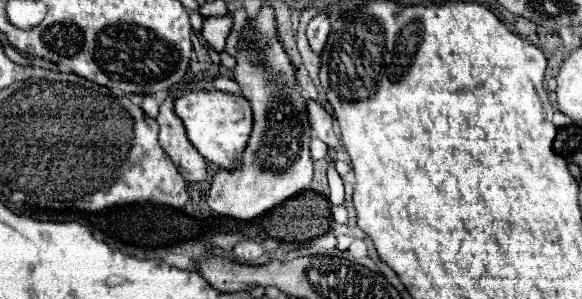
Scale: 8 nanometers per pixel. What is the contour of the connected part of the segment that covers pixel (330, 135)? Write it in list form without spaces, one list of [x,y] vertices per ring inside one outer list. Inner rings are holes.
[[[314,100],[306,102],[306,112],[308,112],[308,122],[310,122],[314,136],[318,136],[324,144],[332,146],[334,150],[338,150],[340,140],[332,130],[332,116]]]

